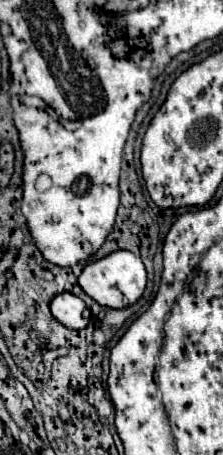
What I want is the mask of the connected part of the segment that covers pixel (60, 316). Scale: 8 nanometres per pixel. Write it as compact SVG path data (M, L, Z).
M61 292L51 300L51 314L63 326L73 328L73 330L85 328L89 324L89 320L91 320L85 302L79 296L71 294L71 292Z

